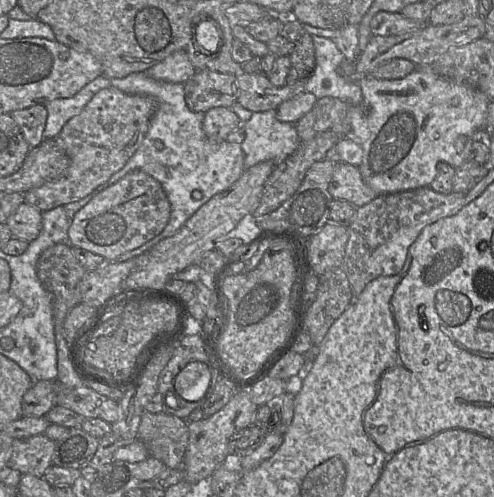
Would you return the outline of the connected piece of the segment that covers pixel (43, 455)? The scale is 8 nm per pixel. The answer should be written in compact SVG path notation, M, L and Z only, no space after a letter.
M45 434L14 439L7 466L21 474L43 477L46 469L52 465L54 450L55 441Z

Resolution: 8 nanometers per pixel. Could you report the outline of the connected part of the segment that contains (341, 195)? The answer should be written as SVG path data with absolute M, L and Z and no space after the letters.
M335 162L335 168L328 191L333 199L346 200L361 207L378 196L362 179L359 167Z

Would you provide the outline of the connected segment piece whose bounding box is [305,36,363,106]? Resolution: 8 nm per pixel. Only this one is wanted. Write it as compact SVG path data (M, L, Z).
M312 36L315 46L316 66L305 89L316 98L334 97L349 106L360 105L363 101L359 80L341 74L341 64L345 57L332 39Z

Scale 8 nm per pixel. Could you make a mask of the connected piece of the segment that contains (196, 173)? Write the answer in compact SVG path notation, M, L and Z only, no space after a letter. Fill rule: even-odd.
M145 72L131 73L124 78L113 78L110 82L112 87L127 94L154 98L157 102L156 112L150 120L148 131L141 145L124 167L86 197L64 205L64 209L68 218L72 220L93 197L134 170L142 170L156 179L171 205L169 222L159 235L142 246L122 254L116 260L116 262L123 262L145 253L164 238L174 235L210 198L229 189L244 172L244 152L241 144L227 141L216 142L206 136L203 130L204 113L194 112L188 108L183 84L159 81ZM157 139L163 143L163 149L158 151L153 148L152 144ZM194 190L201 191L200 199L192 197Z

